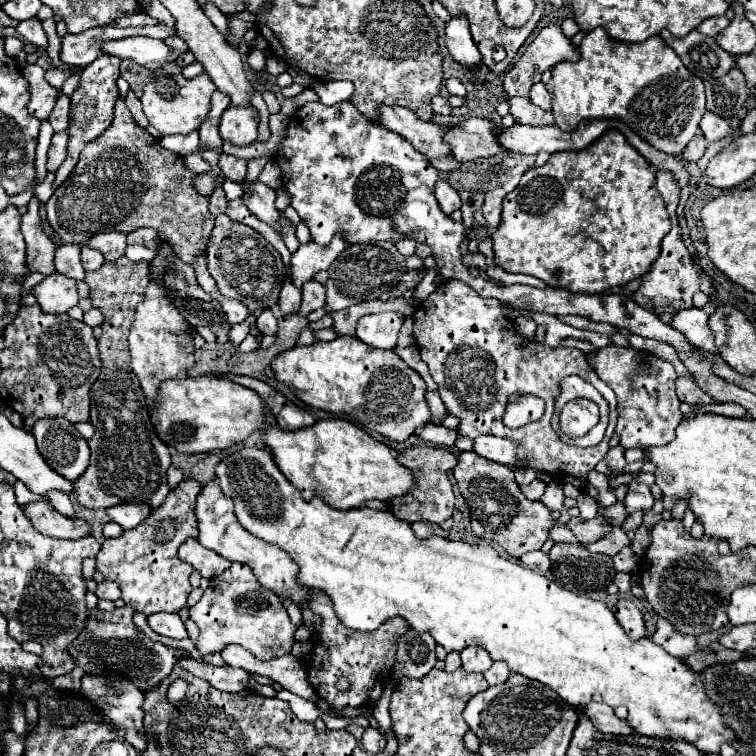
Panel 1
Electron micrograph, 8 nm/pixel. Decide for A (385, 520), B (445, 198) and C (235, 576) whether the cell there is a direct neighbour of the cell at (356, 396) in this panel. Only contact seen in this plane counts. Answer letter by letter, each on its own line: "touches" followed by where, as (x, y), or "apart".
A: apart
B: apart
C: apart

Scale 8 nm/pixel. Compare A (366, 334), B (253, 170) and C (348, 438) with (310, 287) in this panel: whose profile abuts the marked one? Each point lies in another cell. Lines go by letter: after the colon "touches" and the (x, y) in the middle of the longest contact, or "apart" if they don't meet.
A: apart
B: apart
C: apart

